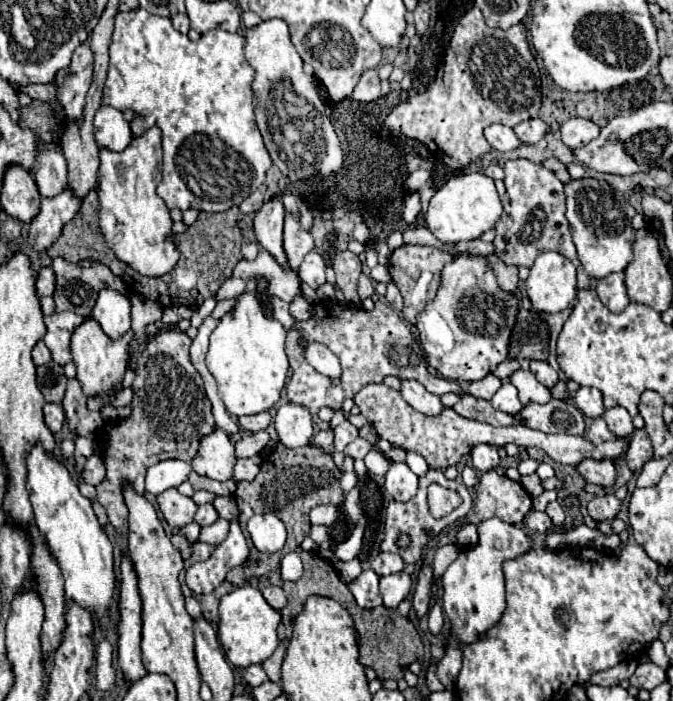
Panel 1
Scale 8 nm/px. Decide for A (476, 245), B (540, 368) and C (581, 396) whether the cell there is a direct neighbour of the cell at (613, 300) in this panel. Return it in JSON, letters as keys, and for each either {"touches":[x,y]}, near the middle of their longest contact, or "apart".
{"A":"apart","B":"apart","C":"apart"}

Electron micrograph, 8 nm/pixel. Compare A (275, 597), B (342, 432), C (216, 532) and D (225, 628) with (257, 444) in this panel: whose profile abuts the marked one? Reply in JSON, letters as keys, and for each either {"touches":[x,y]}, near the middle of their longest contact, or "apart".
{"A":"apart","B":"apart","C":"apart","D":"apart"}

